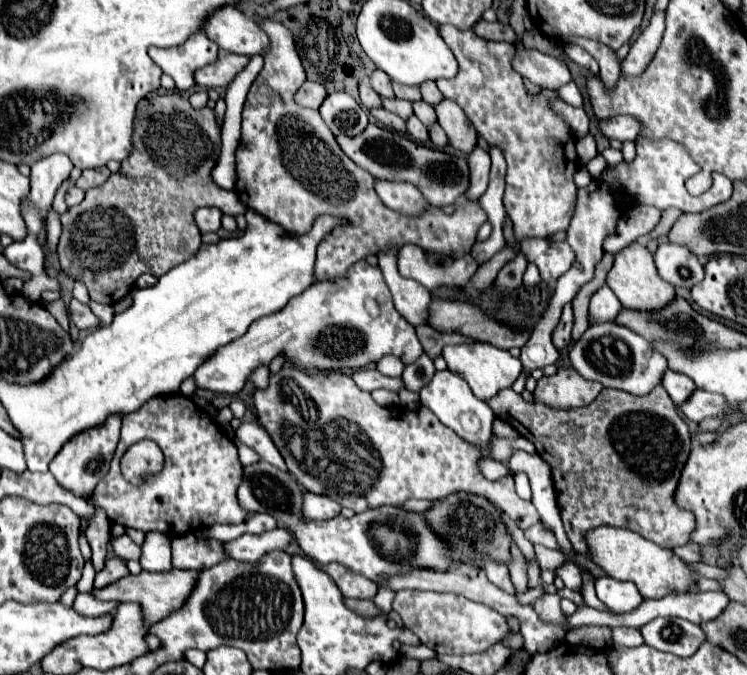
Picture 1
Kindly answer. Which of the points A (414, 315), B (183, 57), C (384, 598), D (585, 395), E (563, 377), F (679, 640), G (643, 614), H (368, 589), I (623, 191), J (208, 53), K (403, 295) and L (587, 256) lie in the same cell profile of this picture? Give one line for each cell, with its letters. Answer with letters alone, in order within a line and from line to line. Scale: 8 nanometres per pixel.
A K
B J
C
D E
F
G
H
I L

